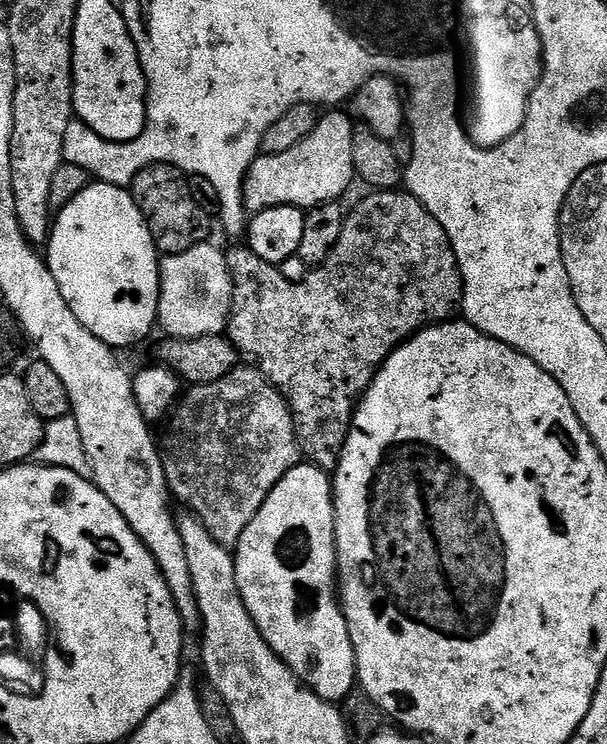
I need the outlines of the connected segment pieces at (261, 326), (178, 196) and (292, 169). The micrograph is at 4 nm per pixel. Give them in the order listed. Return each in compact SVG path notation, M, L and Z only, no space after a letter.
M372 190L368 194L369 196L353 212L351 209L345 215L342 238L338 238L338 246L334 246L334 250L328 255L324 264L313 267L309 271L308 277L301 284L291 284L280 273L277 265L258 258L258 254L254 254L247 246L227 249L226 252L230 278L234 286L232 317L228 319L226 335L239 352L241 361L262 373L282 394L282 398L292 412L292 420L296 424L296 439L302 445L303 459L307 463L316 464L329 474L335 473L336 464L340 461L340 455L348 437L348 428L352 424L352 415L356 412L357 404L364 397L364 391L370 387L372 379L376 377L380 365L386 362L386 358L394 349L400 347L404 341L411 340L423 328L451 321L461 311L464 303L464 279L460 273L458 258L454 254L454 246L450 242L446 230L442 230L442 226L438 222L438 218L434 218L434 214L430 214L430 210L426 210L426 206L422 206L422 202L418 202L418 198L407 190Z
M152 164L144 168L132 180L130 191L138 210L144 215L144 221L148 223L148 229L152 231L152 240L156 244L156 251L161 257L182 254L194 246L205 243L212 232L213 217L198 202L194 202L194 194L188 185L188 176L175 168L173 164Z
M344 110L325 111L314 130L310 130L298 146L285 150L283 154L257 156L244 179L244 206L249 213L278 206L307 210L341 199L340 195L351 186L356 176L354 134L357 125L347 111L340 111Z

